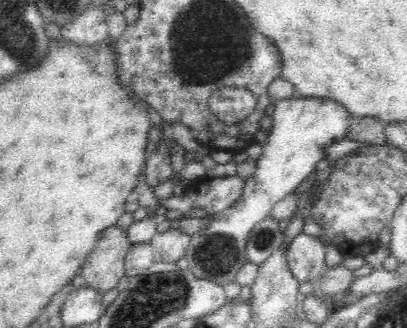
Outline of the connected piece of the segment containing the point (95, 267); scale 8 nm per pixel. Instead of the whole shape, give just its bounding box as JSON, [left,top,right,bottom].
[79,225,131,293]

